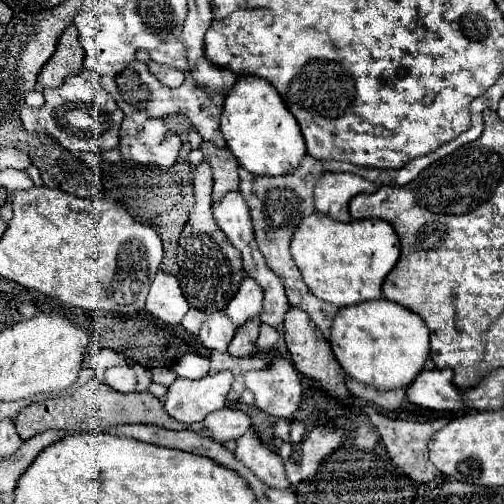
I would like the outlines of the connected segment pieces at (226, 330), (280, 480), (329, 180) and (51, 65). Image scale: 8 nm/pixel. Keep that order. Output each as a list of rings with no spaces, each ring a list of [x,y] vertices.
[[[212,312],[202,324],[198,336],[202,340],[202,346],[216,352],[226,352],[234,334],[236,334],[236,328],[232,328],[228,316],[224,316],[224,312]]]
[[[248,430],[242,436],[242,440],[238,440],[234,456],[266,486],[276,490],[292,490],[292,484],[288,482],[284,472],[282,458],[272,450],[268,450],[252,430]]]
[[[324,172],[314,188],[314,204],[316,212],[338,220],[348,222],[348,202],[352,196],[360,194],[362,190],[376,190],[374,182],[368,182],[354,174],[340,174],[340,172]]]
[[[70,24],[60,36],[56,52],[42,66],[38,74],[38,84],[42,88],[58,88],[64,82],[64,78],[78,74],[80,56],[82,56],[82,46],[78,42],[78,30],[74,24]]]

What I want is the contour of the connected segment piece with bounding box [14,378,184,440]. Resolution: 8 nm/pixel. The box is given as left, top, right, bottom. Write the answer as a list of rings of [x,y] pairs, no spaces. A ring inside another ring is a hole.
[[[90,378],[82,388],[78,388],[70,396],[44,400],[42,404],[30,404],[20,410],[16,416],[16,432],[20,432],[20,438],[28,440],[34,434],[40,434],[50,428],[72,428],[72,430],[96,430],[96,428],[108,428],[108,426],[120,426],[120,424],[156,424],[160,428],[168,430],[180,430],[182,424],[176,424],[166,412],[162,400],[152,396],[150,392],[132,392],[132,394],[120,394],[112,390],[104,380]]]

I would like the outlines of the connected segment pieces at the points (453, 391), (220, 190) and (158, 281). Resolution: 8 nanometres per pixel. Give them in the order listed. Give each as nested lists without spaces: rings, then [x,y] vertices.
[[[424,370],[406,390],[412,404],[438,412],[458,412],[464,408],[462,394],[464,390],[454,386],[450,370]]]
[[[202,144],[200,150],[204,154],[204,160],[212,168],[212,174],[214,174],[212,200],[216,204],[228,192],[238,190],[238,184],[240,184],[238,182],[238,164],[236,164],[236,158],[226,148],[224,150],[218,150],[212,144]]]
[[[158,272],[150,284],[150,292],[146,298],[146,310],[154,318],[166,324],[180,324],[188,308],[190,306],[178,286],[176,276]]]

